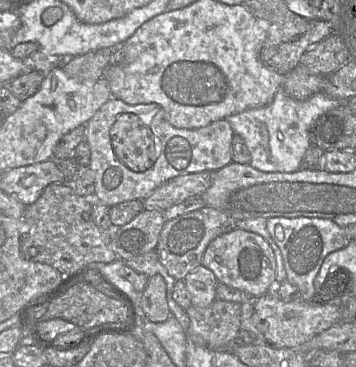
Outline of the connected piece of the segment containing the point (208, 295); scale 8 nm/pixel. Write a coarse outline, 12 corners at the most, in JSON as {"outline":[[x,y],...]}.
{"outline":[[202,264],[184,278],[191,303],[208,307],[218,280]]}

